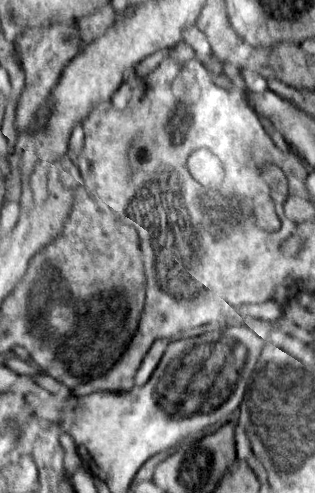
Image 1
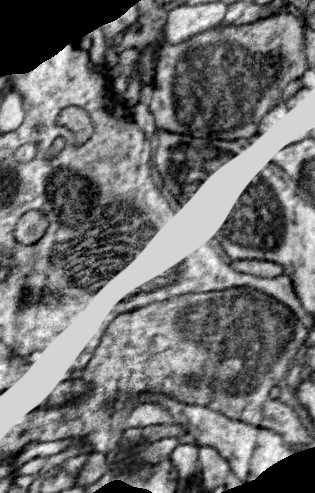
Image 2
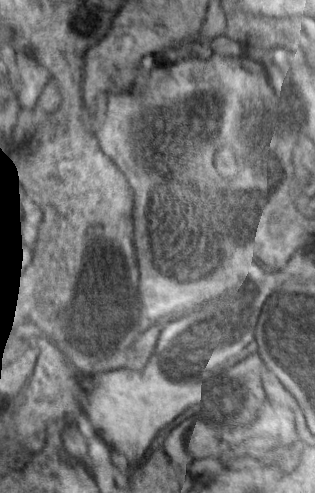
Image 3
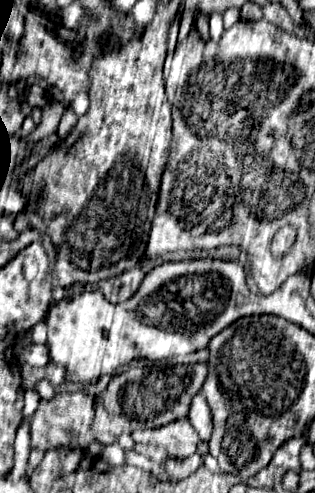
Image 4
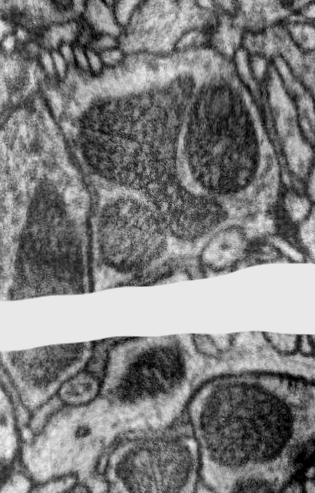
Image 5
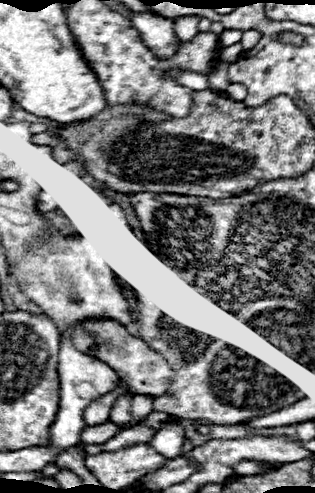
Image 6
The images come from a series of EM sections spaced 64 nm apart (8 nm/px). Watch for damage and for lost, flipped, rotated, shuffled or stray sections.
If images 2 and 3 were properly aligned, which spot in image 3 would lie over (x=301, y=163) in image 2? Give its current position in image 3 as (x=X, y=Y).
(x=236, y=382)

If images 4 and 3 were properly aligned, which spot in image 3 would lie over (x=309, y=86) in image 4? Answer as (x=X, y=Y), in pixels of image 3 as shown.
(x=240, y=99)

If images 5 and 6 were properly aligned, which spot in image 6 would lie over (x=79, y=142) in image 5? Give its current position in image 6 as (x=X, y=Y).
(x=286, y=200)

